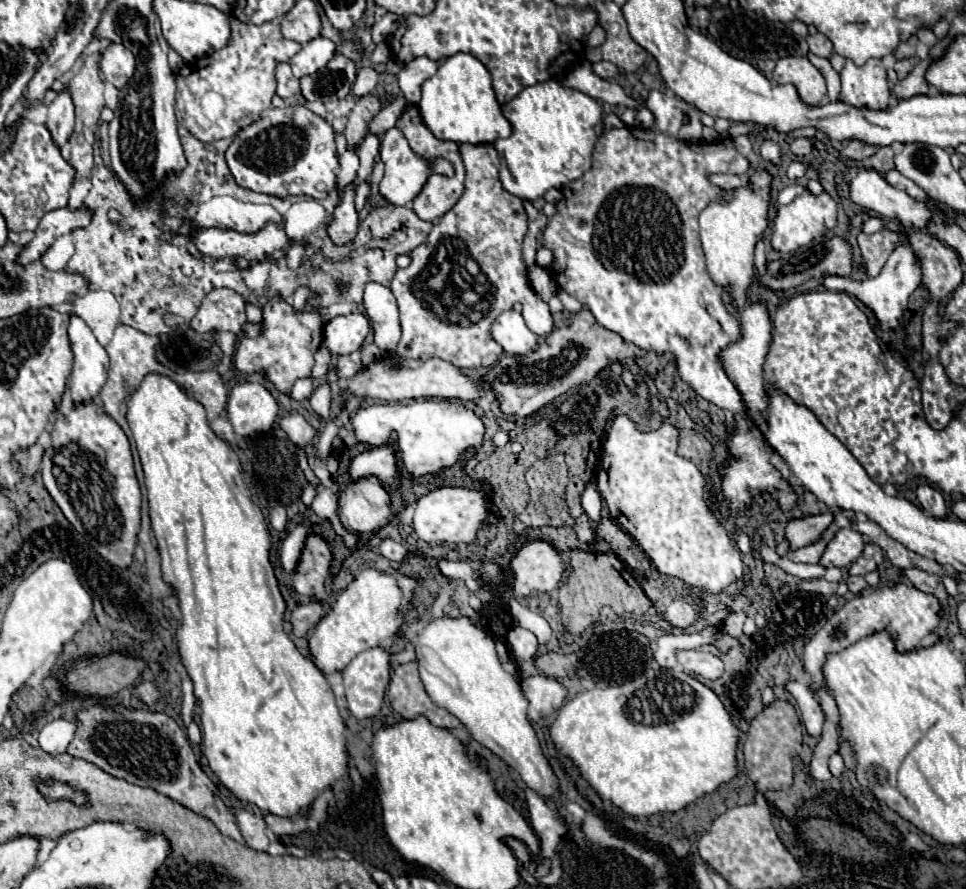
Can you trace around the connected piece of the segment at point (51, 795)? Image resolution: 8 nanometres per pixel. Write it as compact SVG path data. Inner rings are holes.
M40 781L38 783L38 791L46 801L72 801L76 805L88 805L86 793L84 791L76 791L72 785L62 783L62 781Z

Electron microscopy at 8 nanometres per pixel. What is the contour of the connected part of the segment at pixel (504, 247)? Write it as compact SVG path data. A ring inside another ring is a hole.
M462 143L460 155L466 167L464 195L446 215L438 219L426 243L422 243L418 249L410 253L412 255L410 267L398 269L390 285L398 301L400 323L402 323L402 339L396 351L402 357L418 361L440 357L459 368L488 369L498 362L504 353L502 347L492 339L490 327L496 317L508 309L508 299L524 303L526 321L530 325L530 331L534 331L536 335L548 335L548 331L554 329L554 321L548 305L530 287L526 263L522 259L522 243L528 233L528 215L524 211L522 199L508 193L500 183L500 173L498 173L500 157L494 145Z

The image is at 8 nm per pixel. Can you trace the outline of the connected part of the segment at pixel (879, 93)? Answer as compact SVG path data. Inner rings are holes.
M850 59L840 71L842 93L840 101L858 109L886 109L890 103L886 69L880 59L868 59L862 67Z

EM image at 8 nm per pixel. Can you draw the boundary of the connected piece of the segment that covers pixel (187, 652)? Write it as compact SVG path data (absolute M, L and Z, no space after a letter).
M150 373L144 377L140 387L130 393L126 401L126 419L130 425L130 431L136 441L136 449L142 461L144 469L144 483L148 491L148 507L150 507L150 525L154 531L154 537L158 541L158 551L162 559L162 579L178 593L178 605L182 613L182 623L180 629L176 631L178 639L178 651L182 665L186 667L186 673L190 675L194 683L194 695L200 701L202 713L202 739L204 739L204 755L208 757L210 769L216 773L220 783L228 787L238 799L248 801L256 805L262 811L286 817L286 813L298 813L302 805L310 805L310 797L318 793L318 789L326 789L330 781L342 777L342 769L346 769L346 739L344 739L344 721L340 717L340 711L334 701L334 693L330 685L326 683L324 673L314 665L312 659L306 659L292 639L286 635L282 623L284 623L284 613L286 613L286 601L280 593L274 569L270 565L270 533L266 519L262 511L252 503L250 491L244 485L244 475L242 475L242 465L234 449L220 439L208 425L206 421L206 409L202 403L196 399L188 397L182 387L178 387L170 377Z

